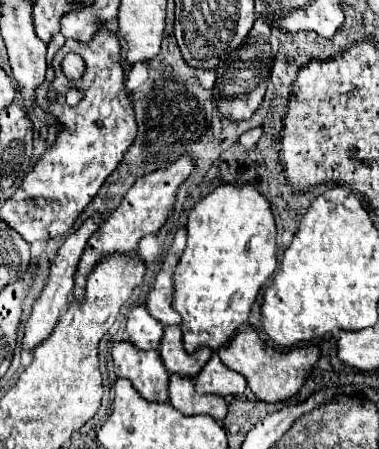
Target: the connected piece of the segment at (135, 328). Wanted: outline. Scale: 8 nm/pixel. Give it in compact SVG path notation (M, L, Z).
M136 306L128 314L128 342L140 350L158 350L164 326L150 318L146 306Z

